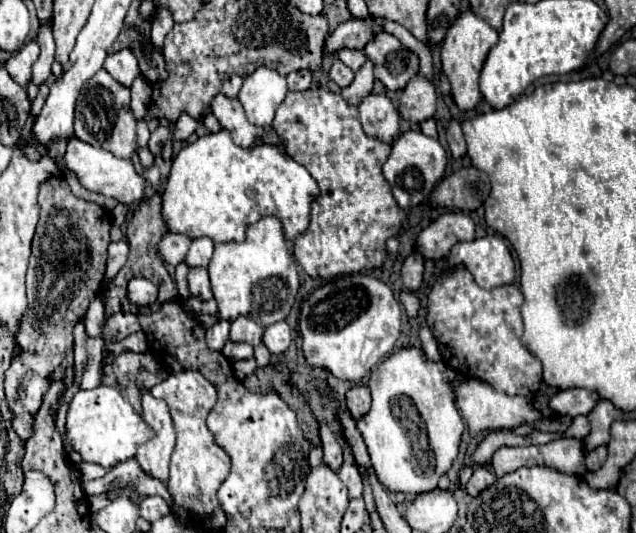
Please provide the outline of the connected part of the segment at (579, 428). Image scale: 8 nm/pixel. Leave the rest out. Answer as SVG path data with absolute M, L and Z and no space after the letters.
M579 415L579 417L573 417L573 423L571 423L569 429L563 433L563 437L583 439L587 433L589 433L589 421L587 421L587 417Z

